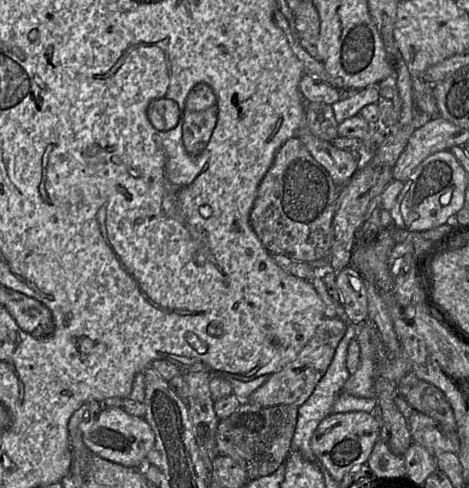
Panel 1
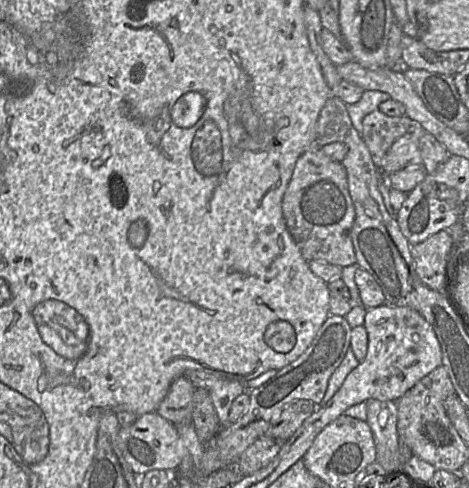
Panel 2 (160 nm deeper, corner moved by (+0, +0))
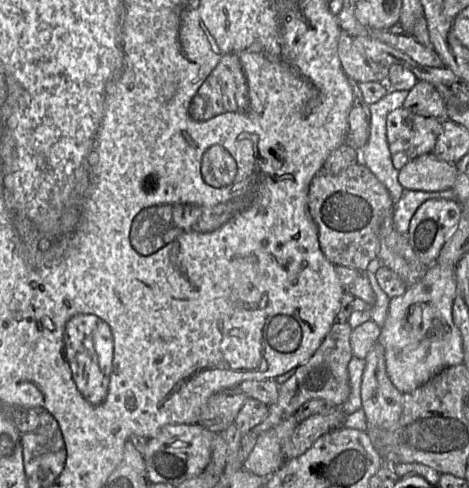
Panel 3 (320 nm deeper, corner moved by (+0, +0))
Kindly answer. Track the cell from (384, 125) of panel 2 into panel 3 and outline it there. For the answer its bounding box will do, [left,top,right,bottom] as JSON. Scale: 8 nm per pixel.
[386,108,443,170]

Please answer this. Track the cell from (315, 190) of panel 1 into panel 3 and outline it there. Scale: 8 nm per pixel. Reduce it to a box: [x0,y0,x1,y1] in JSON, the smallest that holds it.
[308,162,394,271]

